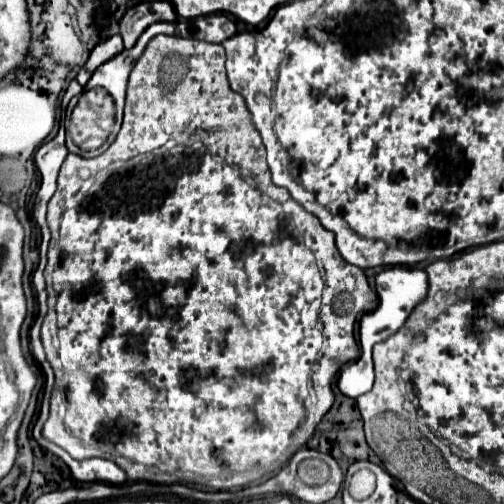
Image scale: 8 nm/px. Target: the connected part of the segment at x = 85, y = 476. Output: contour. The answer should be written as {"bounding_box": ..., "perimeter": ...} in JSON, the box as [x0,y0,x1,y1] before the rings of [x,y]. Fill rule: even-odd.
{"bounding_box":[76,458,126,484],"perimeter":[[[86,458],[76,460],[76,480],[122,484],[126,482],[126,472],[106,458]]]}

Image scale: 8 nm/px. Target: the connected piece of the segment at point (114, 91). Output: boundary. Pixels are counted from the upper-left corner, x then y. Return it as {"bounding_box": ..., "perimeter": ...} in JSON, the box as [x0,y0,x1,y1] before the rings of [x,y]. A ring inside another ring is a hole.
{"bounding_box":[86,24,158,118],"perimeter":[[[158,24],[150,26],[148,30],[144,30],[144,34],[136,40],[136,44],[130,48],[130,50],[122,50],[120,54],[116,54],[114,58],[110,58],[108,62],[100,64],[96,68],[96,72],[92,74],[92,78],[88,80],[86,88],[94,88],[94,86],[102,86],[106,88],[116,106],[118,106],[118,118],[120,118],[120,112],[124,108],[124,96],[126,96],[126,82],[128,82],[128,76],[130,76],[130,70],[132,66],[136,64],[136,60],[142,56],[146,44],[150,38],[154,38],[158,34]]]}

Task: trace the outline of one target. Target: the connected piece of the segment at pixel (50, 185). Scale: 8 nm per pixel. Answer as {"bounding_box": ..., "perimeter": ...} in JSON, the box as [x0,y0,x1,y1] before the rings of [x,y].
{"bounding_box":[33,130,68,240],"perimeter":[[[62,130],[52,140],[44,142],[38,148],[36,156],[34,156],[34,162],[36,162],[36,168],[40,172],[42,184],[40,184],[40,190],[36,194],[33,218],[41,231],[41,238],[50,238],[51,240],[51,233],[46,222],[47,204],[48,200],[52,198],[54,190],[56,190],[58,170],[60,170],[60,166],[62,166],[66,156],[68,156],[68,148],[64,144],[64,132]]]}

